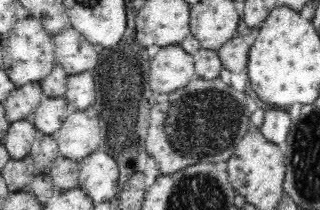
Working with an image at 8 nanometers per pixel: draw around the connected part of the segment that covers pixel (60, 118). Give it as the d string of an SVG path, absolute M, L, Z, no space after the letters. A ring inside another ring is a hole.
M64 96L44 97L39 108L35 110L31 122L40 134L54 136L71 111L71 106L67 104Z

